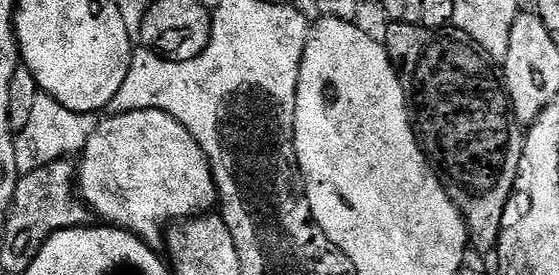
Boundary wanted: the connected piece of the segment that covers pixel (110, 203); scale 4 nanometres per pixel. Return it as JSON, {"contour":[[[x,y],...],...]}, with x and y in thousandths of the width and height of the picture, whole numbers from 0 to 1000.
{"contour":[[[284,396],[182,429],[143,578],[134,680],[147,738],[175,800],[233,840],[275,905],[290,895],[292,844],[304,818],[365,785],[392,738],[388,662],[356,513]]]}

